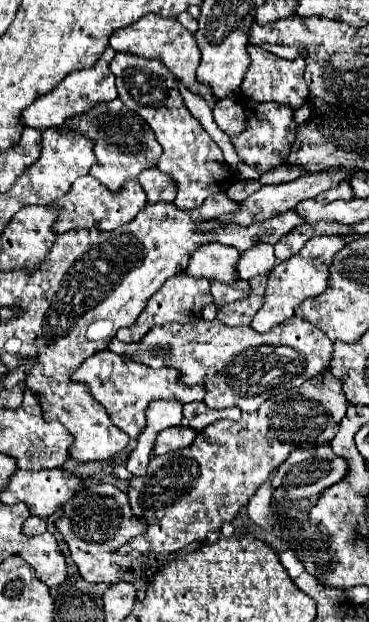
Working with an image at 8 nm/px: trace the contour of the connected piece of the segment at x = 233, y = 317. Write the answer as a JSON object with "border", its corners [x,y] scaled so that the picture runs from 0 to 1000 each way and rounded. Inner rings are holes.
{"border":[[[699,444],[678,450],[683,473],[661,482],[640,482],[629,489],[612,489],[607,495],[591,498],[591,514],[612,524],[678,524],[688,505],[710,492],[715,479],[715,463],[721,463],[721,444]]]}

